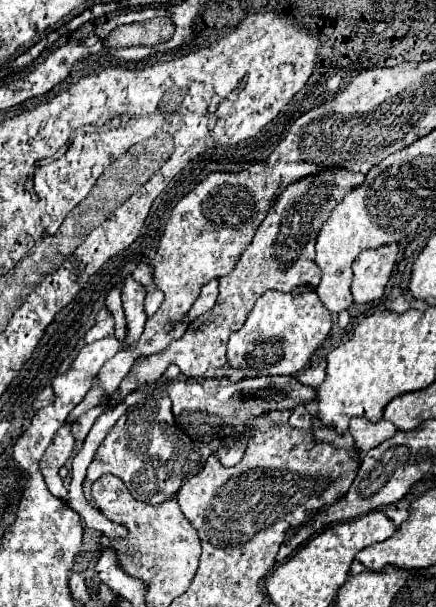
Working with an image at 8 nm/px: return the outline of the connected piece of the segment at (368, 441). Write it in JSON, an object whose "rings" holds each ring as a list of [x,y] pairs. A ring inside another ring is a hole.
{"rings":[[[353,419],[349,433],[355,441],[355,447],[359,451],[369,451],[383,441],[391,439],[397,433],[397,427],[389,421],[379,421],[379,423],[369,423],[365,419]]]}

